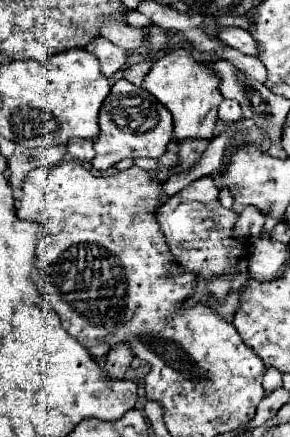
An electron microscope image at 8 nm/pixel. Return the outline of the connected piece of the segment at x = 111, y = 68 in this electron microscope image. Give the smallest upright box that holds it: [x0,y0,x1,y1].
[87,36,127,76]

